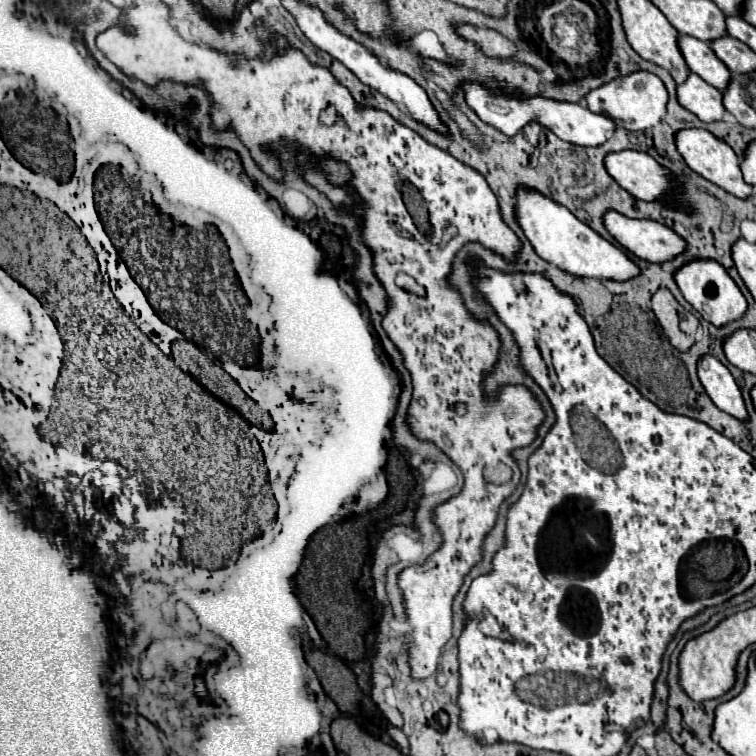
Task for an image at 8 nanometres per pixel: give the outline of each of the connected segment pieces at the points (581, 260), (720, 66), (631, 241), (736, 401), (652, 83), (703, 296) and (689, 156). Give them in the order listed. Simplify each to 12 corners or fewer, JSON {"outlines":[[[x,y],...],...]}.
{"outlines":[[[518,187],[534,251],[578,277],[626,281],[638,267],[566,207]],[[678,37],[688,69],[716,89],[730,71],[706,41]],[[608,209],[604,227],[626,251],[662,263],[684,251],[672,229]],[[702,355],[698,377],[714,405],[746,421],[742,393],[732,373]],[[634,71],[588,91],[592,113],[642,131],[664,117],[668,93]],[[714,259],[674,271],[684,299],[716,327],[746,299]],[[706,129],[674,133],[686,165],[748,197],[736,153]]]}

